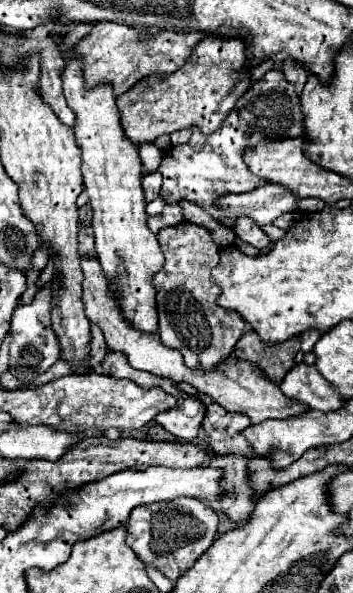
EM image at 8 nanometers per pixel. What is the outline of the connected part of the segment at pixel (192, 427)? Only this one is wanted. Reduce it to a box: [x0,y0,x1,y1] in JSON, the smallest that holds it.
[157,391,207,442]

